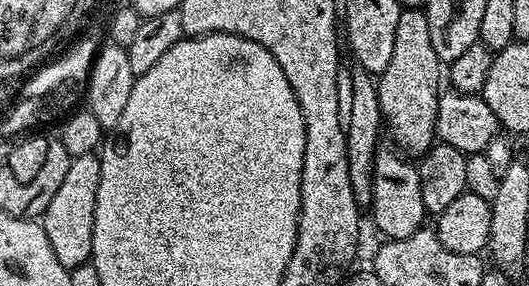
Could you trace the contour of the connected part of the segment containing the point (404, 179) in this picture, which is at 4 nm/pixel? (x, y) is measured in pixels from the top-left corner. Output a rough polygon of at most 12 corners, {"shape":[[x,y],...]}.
{"shape":[[376,153],[370,211],[381,237],[426,224],[420,170]]}

